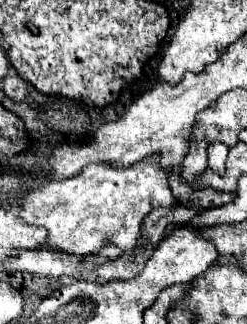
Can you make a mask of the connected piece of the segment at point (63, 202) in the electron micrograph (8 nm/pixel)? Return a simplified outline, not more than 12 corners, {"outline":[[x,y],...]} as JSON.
{"outline":[[159,161],[87,165],[45,183],[19,217],[45,247],[133,251],[143,219],[173,207]]}

